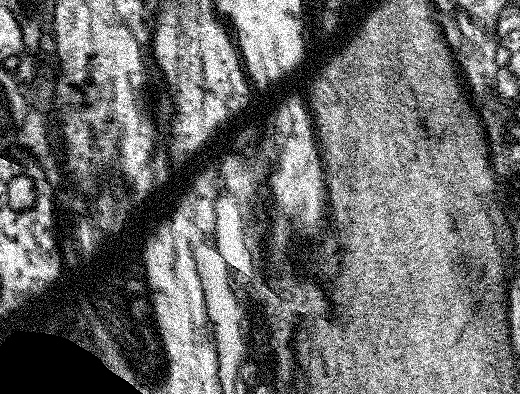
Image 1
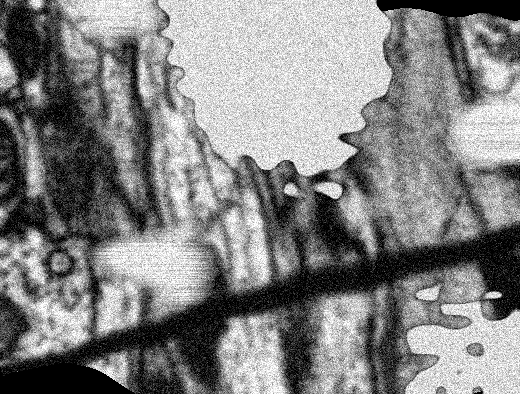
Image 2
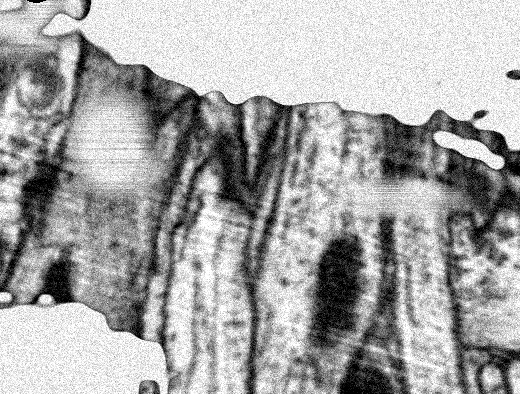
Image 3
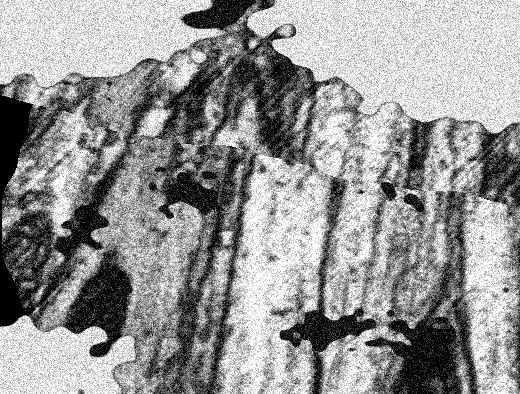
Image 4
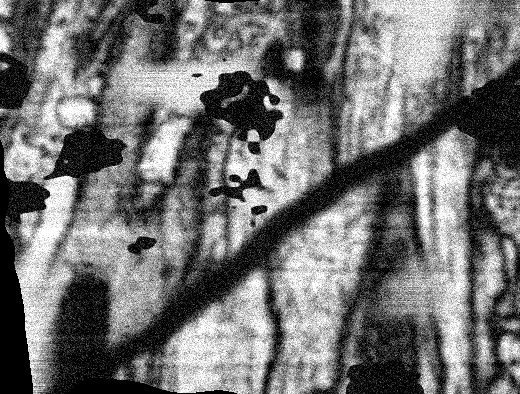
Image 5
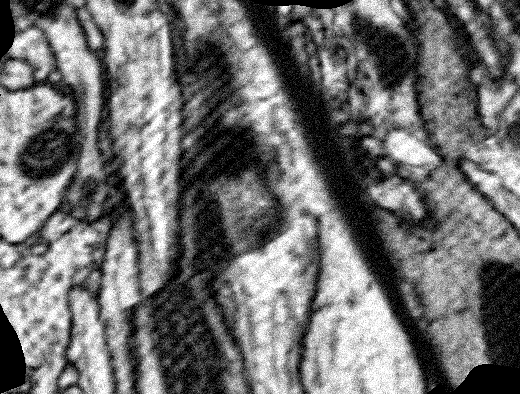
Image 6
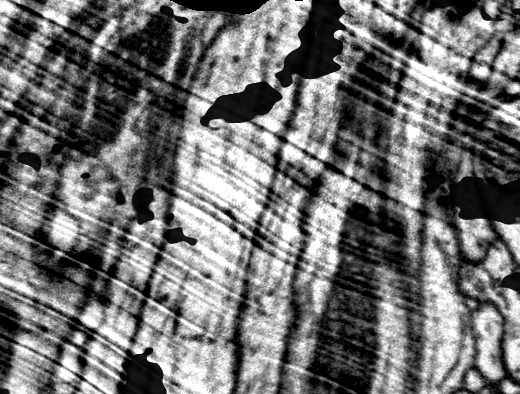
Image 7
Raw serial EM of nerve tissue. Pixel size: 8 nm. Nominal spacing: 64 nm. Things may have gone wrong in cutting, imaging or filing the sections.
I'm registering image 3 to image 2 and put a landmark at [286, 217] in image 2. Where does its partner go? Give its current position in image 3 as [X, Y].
[250, 211]

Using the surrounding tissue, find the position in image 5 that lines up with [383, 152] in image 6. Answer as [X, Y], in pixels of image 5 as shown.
[178, 158]

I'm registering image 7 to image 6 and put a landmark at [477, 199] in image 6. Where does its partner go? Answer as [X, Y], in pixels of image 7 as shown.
[8, 220]

